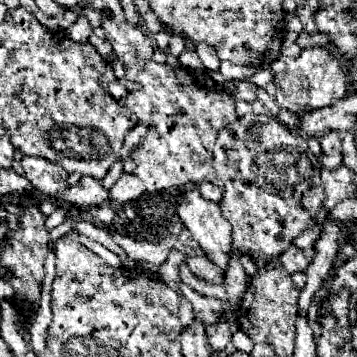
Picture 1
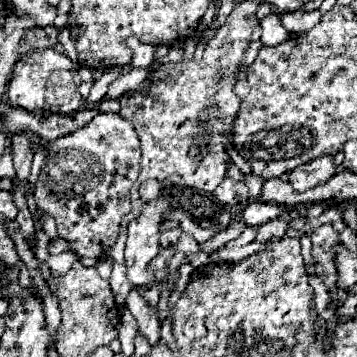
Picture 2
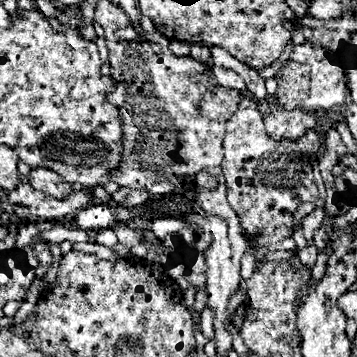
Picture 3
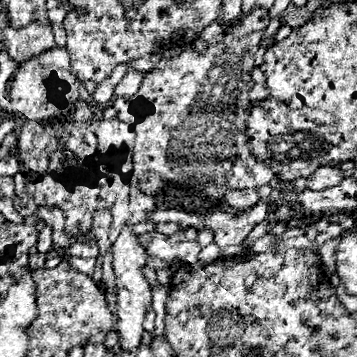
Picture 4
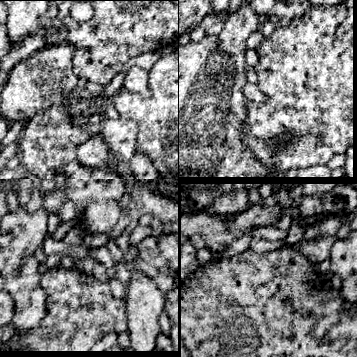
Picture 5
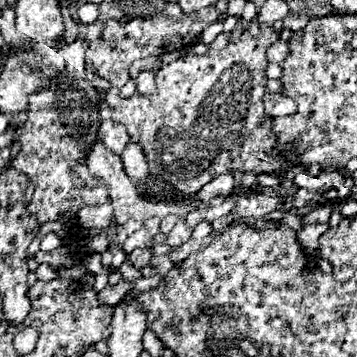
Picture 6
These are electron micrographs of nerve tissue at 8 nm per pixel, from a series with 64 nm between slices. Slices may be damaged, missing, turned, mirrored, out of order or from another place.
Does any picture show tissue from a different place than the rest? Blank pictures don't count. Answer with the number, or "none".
none

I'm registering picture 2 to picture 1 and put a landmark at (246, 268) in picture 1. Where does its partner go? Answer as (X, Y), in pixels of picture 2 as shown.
(110, 268)

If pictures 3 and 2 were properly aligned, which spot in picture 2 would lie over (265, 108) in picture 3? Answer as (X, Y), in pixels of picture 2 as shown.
(90, 112)

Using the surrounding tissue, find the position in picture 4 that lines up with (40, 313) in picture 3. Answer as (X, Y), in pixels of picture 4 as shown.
(324, 308)

